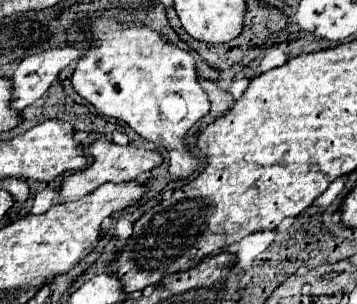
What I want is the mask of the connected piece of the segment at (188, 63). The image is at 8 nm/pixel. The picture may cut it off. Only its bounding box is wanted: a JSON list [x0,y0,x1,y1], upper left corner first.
[72,20,210,180]

